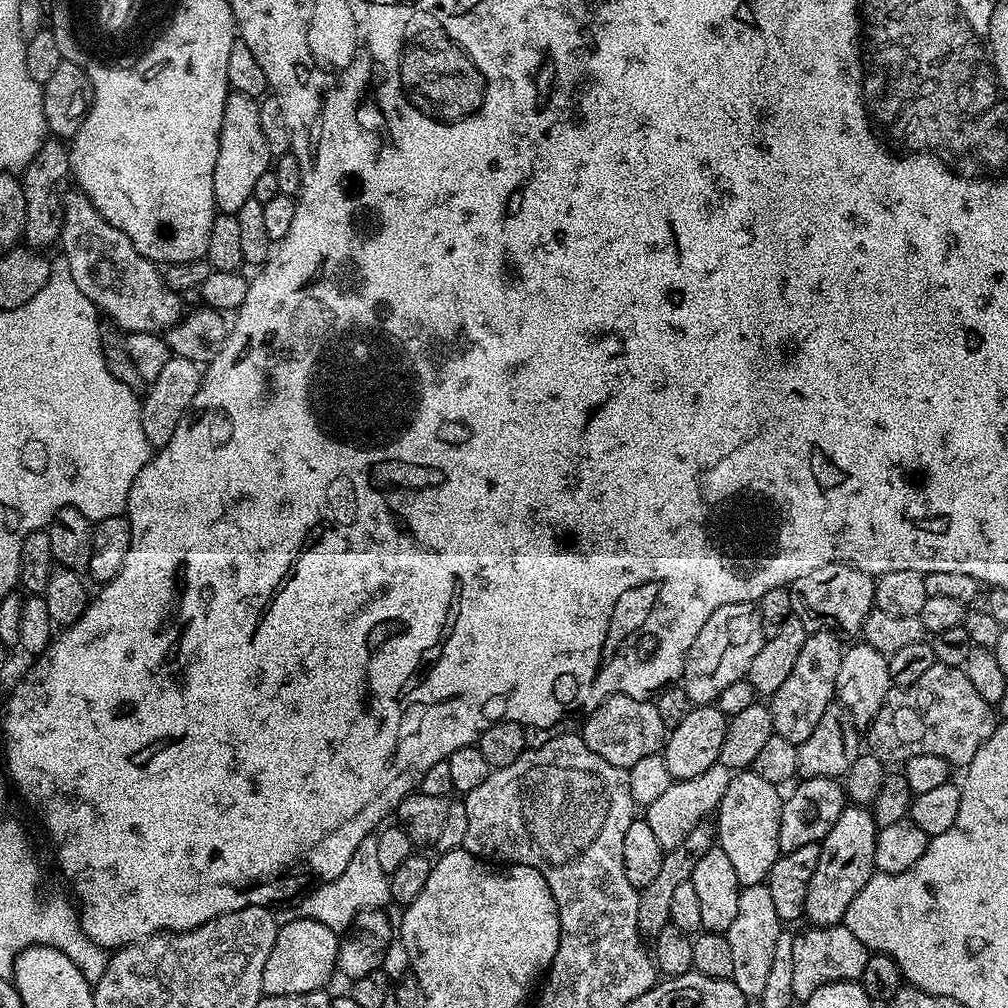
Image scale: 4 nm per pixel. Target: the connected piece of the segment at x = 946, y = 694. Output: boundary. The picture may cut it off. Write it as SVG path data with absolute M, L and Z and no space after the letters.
M935 664L926 670L928 676L922 674L924 680L918 678L919 684L936 684L940 688L940 754L949 766L966 766L978 754L978 750L990 738L998 723L997 713L993 705L986 702L986 698L978 695L974 690L970 678L966 678L963 668Z

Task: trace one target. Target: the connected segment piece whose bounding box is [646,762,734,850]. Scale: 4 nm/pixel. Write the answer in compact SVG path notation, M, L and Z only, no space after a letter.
M719 764L710 766L698 778L686 778L685 780L673 780L672 784L655 802L646 805L646 819L650 831L658 838L658 846L665 850L678 846L694 826L705 823L719 809L722 802L722 794L726 794L726 786L730 786L733 769Z

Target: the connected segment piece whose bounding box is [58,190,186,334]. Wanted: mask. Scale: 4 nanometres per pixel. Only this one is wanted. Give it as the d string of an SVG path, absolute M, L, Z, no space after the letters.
M79 190L69 191L64 198L64 221L58 244L59 247L64 247L64 260L68 263L66 275L74 278L74 286L78 286L78 290L82 290L86 298L90 298L92 305L125 333L164 334L185 316L186 307L180 301L183 300L181 293L165 286L161 269L142 254L138 254L130 238L126 238L126 234L118 230L118 226L110 226L110 222L106 222L106 218L102 218L102 214L94 210L90 198L86 198Z

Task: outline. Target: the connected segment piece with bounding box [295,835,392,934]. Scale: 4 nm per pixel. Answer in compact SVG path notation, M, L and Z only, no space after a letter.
M376 836L362 838L362 846L358 846L358 850L354 850L354 858L350 858L346 870L342 870L342 874L338 874L338 878L313 887L299 901L301 904L297 906L295 915L306 920L322 922L322 926L330 926L330 930L334 930L338 934L347 933L353 927L358 913L383 909L384 903L387 905L391 901L388 877L389 873L384 872L382 865L378 863Z

